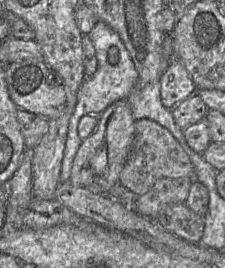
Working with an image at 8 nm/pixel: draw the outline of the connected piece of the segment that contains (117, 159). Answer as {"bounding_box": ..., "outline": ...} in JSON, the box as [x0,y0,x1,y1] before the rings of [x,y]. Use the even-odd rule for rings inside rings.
{"bounding_box":[69,99,136,196],"outline":[[[127,99],[111,104],[98,119],[95,131],[82,141],[74,157],[69,181],[74,187],[87,189],[101,196],[110,196],[111,189],[121,185],[119,177],[132,147],[136,120]]]}

